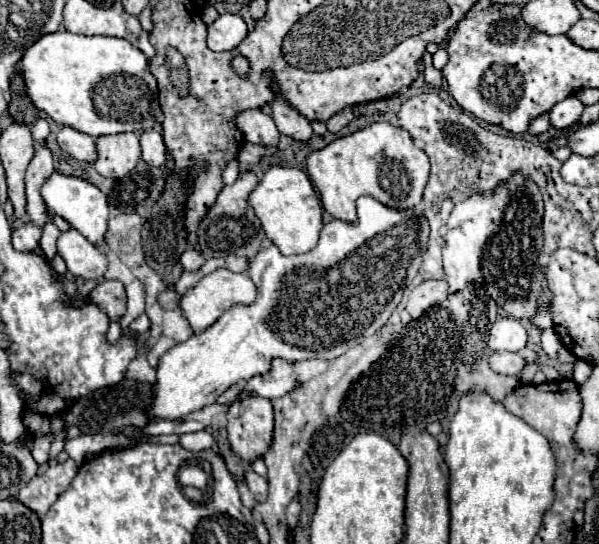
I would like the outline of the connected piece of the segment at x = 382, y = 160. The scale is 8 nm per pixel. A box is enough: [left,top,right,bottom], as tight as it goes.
[307,123,429,225]

